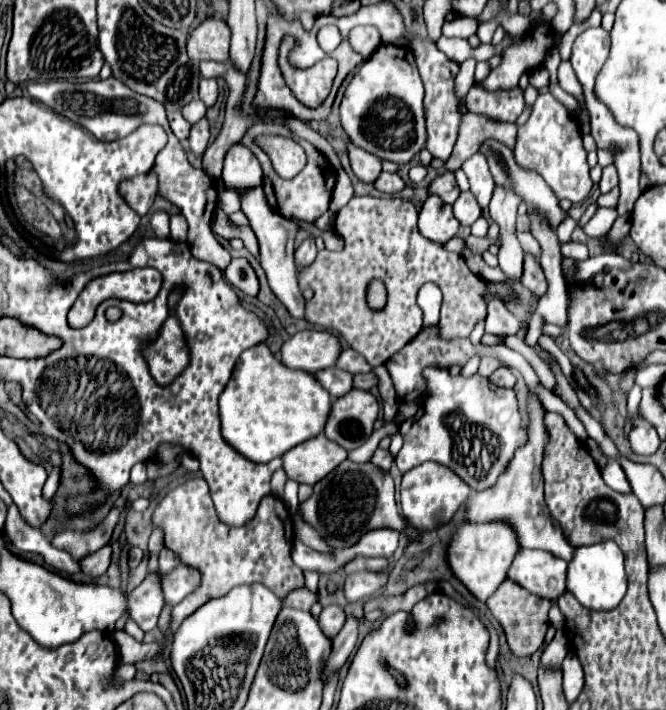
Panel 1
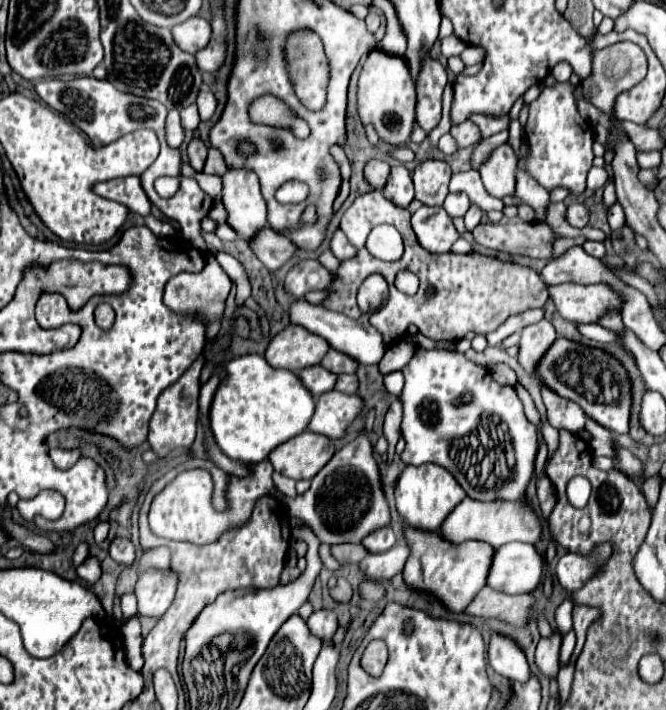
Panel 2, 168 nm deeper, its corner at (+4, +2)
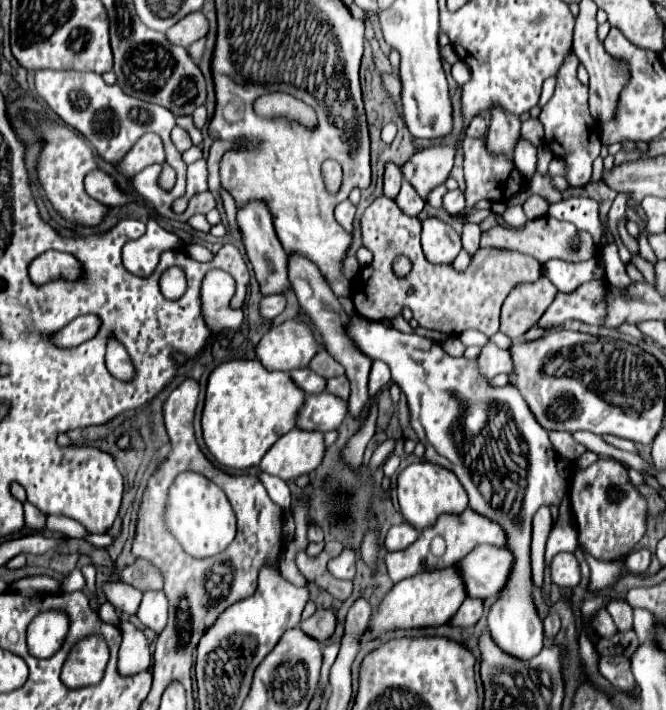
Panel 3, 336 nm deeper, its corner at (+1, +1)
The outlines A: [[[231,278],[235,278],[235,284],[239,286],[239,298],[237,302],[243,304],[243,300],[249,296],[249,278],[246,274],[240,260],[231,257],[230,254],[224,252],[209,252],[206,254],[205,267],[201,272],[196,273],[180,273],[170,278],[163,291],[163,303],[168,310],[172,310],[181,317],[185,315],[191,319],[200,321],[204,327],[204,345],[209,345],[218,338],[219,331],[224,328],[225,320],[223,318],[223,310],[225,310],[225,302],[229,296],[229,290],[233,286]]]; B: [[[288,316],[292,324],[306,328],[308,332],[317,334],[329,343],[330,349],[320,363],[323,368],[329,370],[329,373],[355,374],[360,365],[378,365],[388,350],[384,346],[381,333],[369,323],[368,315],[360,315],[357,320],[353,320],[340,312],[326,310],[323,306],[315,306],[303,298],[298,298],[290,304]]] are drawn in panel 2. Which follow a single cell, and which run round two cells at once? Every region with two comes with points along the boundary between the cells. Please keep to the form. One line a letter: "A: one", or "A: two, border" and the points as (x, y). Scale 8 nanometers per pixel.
A: two, border (215, 253), (215, 258), (228, 276)
B: two, border (330, 348), (332, 347), (347, 353), (359, 365)

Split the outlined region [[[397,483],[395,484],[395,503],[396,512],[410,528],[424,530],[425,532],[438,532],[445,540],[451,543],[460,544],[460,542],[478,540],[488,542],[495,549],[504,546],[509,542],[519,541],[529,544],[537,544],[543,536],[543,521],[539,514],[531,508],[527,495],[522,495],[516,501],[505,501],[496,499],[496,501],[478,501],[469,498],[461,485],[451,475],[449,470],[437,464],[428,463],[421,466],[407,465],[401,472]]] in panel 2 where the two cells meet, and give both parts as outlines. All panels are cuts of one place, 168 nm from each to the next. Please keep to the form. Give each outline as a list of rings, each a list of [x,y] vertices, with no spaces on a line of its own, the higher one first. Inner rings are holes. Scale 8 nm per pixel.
[[[437,464],[407,465],[398,479],[394,491],[396,512],[410,528],[416,528],[416,530],[440,531],[447,515],[467,497],[467,493],[461,488],[461,485],[458,485],[457,480],[449,470]]]
[[[525,494],[516,501],[501,499],[478,501],[467,496],[447,515],[438,534],[451,543],[460,544],[460,542],[478,540],[488,542],[497,549],[513,541],[537,544],[543,536],[543,521],[539,518],[539,514],[531,508]]]

